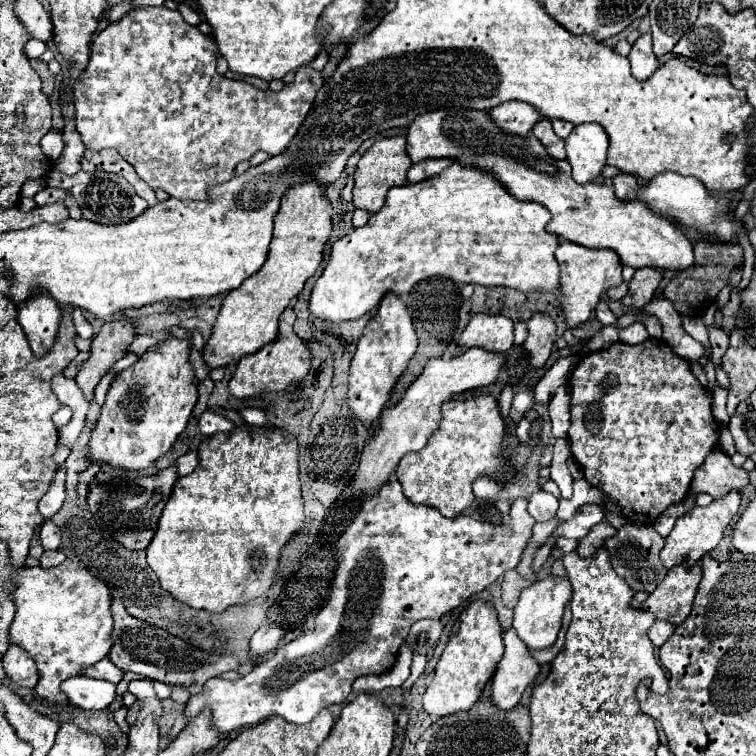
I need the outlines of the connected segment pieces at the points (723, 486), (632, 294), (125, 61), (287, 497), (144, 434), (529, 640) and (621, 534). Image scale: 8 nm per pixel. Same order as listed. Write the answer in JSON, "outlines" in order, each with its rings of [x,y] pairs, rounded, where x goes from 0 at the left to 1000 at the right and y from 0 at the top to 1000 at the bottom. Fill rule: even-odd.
{"outlines":[[[[946,593],[930,616],[919,624],[917,640],[914,640],[914,656],[925,651],[940,653],[946,661],[962,656],[967,648],[983,648],[991,640],[991,630],[983,619],[975,619],[967,606]]],[[[845,354],[837,365],[837,370],[832,373],[832,386],[829,392],[821,397],[827,405],[837,405],[843,410],[848,410],[866,389],[866,384],[872,381],[874,373],[874,360],[866,354]]],[[[218,8],[192,11],[192,13],[184,13],[184,16],[171,16],[157,32],[144,32],[126,50],[126,56],[120,61],[120,79],[118,79],[112,95],[99,108],[99,161],[102,161],[102,175],[107,177],[107,185],[110,185],[112,196],[118,196],[118,198],[152,196],[200,249],[205,249],[205,251],[213,249],[234,265],[276,265],[276,257],[274,257],[276,249],[284,246],[284,243],[295,243],[295,241],[306,238],[311,233],[311,220],[319,212],[329,212],[343,198],[353,201],[356,206],[366,206],[369,201],[374,201],[374,196],[380,196],[380,190],[388,185],[390,175],[396,172],[396,164],[398,164],[401,153],[406,153],[406,148],[409,148],[409,143],[417,132],[417,124],[427,111],[425,95],[406,85],[406,87],[401,87],[390,95],[390,106],[382,114],[374,114],[374,119],[361,122],[361,119],[343,119],[343,116],[337,116],[327,108],[300,106],[298,101],[292,101],[287,95],[287,77],[290,77],[290,66],[287,66],[287,58],[284,58],[282,48],[266,45],[263,37],[247,32],[234,13],[224,13]]],[[[311,563],[311,569],[306,571],[292,571],[284,577],[276,577],[266,585],[263,590],[263,616],[237,632],[237,640],[231,640],[231,651],[226,653],[226,661],[218,667],[216,683],[210,688],[210,698],[208,706],[202,709],[197,725],[194,725],[194,743],[200,749],[200,754],[208,759],[213,778],[218,783],[224,783],[231,794],[253,802],[253,804],[263,804],[263,807],[274,807],[274,810],[298,810],[303,802],[311,799],[327,799],[335,791],[348,788],[356,775],[361,772],[366,757],[369,757],[369,738],[372,738],[372,728],[377,725],[377,720],[401,701],[403,696],[403,680],[401,680],[401,661],[398,661],[398,635],[396,635],[396,593],[393,593],[393,582],[390,577],[385,577],[382,571],[377,571],[374,566],[335,566],[335,571]]],[[[221,447],[216,455],[200,460],[176,484],[157,492],[149,503],[128,561],[120,569],[120,582],[115,590],[115,606],[120,614],[144,614],[163,622],[194,622],[210,606],[216,606],[234,577],[245,569],[253,542],[261,532],[261,511],[255,508],[255,489],[250,481],[250,450]]],[[[724,762],[721,767],[713,767],[694,778],[687,788],[687,796],[681,802],[681,815],[679,815],[679,831],[684,841],[697,852],[702,860],[718,860],[734,852],[737,839],[742,833],[742,820],[745,820],[745,807],[747,799],[755,791],[755,772],[753,765],[737,765],[737,762]]],[[[829,690],[816,701],[816,706],[811,712],[803,712],[798,722],[806,730],[808,749],[816,757],[816,762],[827,765],[829,772],[843,783],[864,783],[866,775],[872,772],[872,767],[877,767],[877,762],[882,759],[882,754],[877,751],[877,746],[872,741],[872,730],[880,722],[880,712],[872,709],[864,701],[864,696]]]]}

